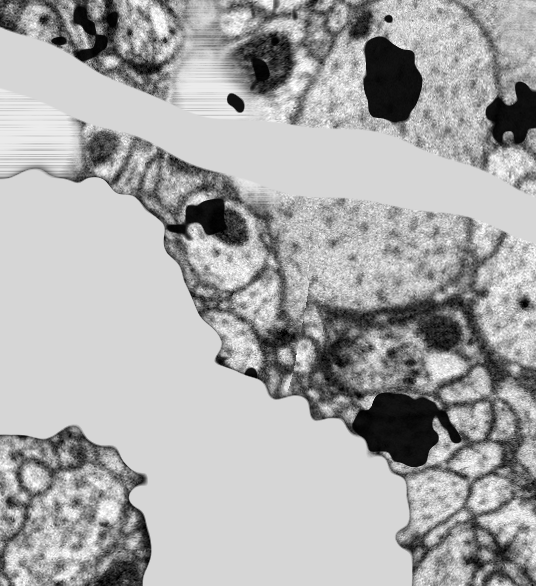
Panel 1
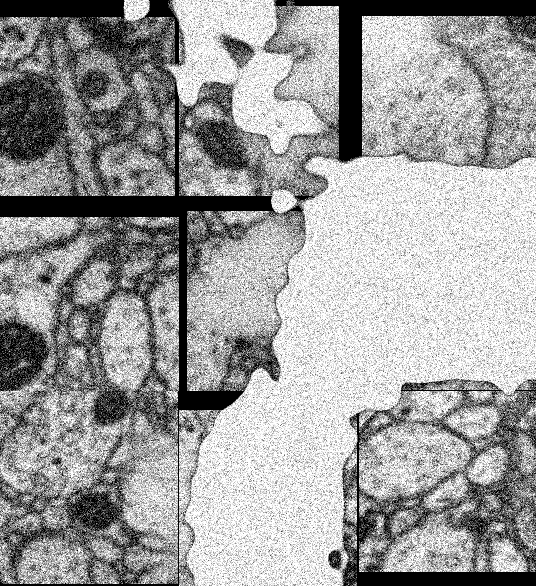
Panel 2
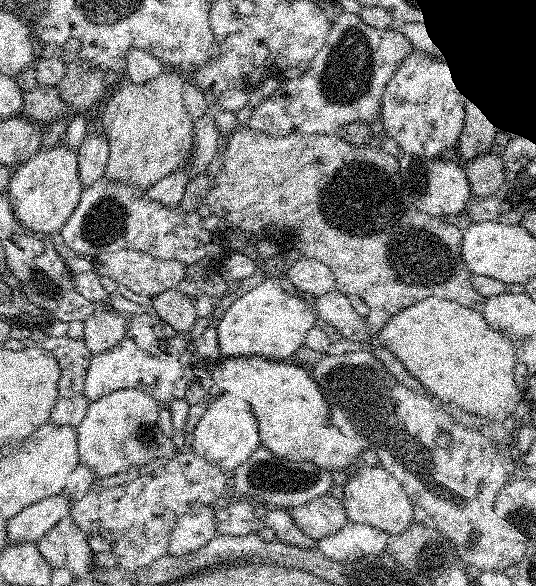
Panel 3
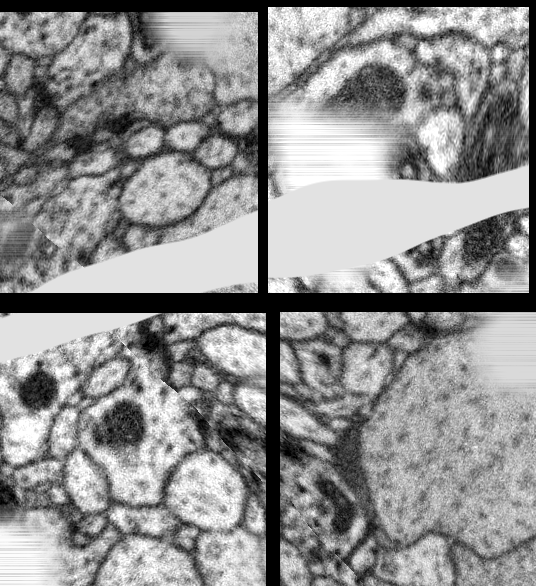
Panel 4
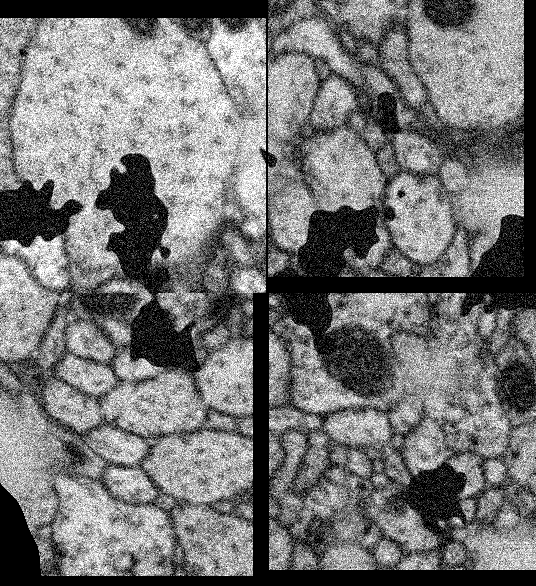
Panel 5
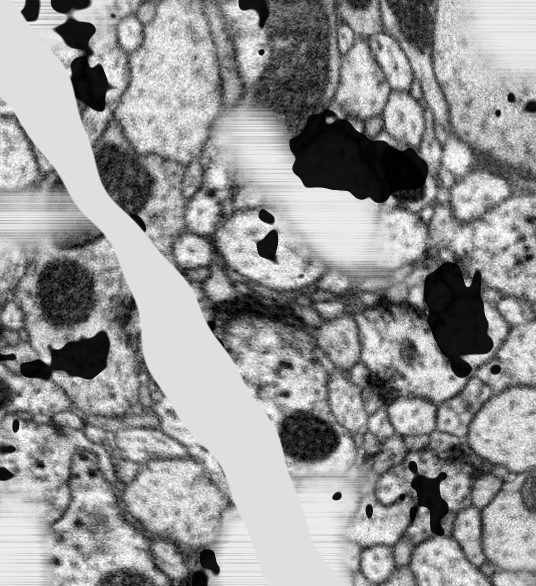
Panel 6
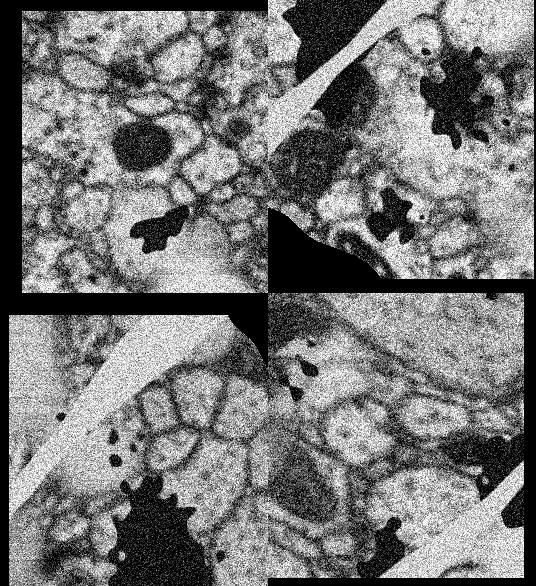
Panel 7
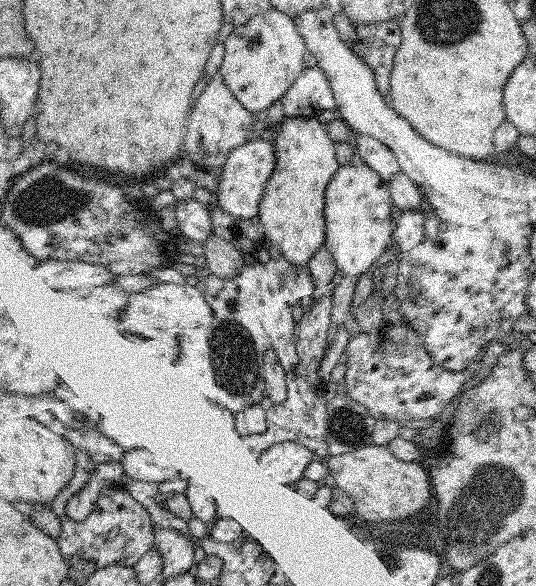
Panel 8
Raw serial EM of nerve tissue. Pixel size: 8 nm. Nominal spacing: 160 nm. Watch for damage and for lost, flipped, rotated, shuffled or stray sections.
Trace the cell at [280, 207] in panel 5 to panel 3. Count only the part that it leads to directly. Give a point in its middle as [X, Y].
[226, 435]

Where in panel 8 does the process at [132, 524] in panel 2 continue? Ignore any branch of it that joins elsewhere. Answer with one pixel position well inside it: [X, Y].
[281, 464]

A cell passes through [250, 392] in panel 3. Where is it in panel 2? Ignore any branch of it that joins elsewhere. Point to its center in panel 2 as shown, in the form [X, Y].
[201, 330]

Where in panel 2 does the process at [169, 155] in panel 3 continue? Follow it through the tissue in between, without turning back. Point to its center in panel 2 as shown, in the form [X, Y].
[53, 571]

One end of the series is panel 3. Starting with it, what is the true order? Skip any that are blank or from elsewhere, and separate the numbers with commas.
3, 6, 7, 4, 5, 8, 1, 2

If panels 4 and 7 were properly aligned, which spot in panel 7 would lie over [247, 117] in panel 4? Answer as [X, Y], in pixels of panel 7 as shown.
[320, 564]

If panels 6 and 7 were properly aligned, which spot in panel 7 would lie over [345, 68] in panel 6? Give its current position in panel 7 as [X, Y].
[323, 433]

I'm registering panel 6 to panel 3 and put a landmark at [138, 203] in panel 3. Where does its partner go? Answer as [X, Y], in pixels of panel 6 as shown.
[282, 424]

